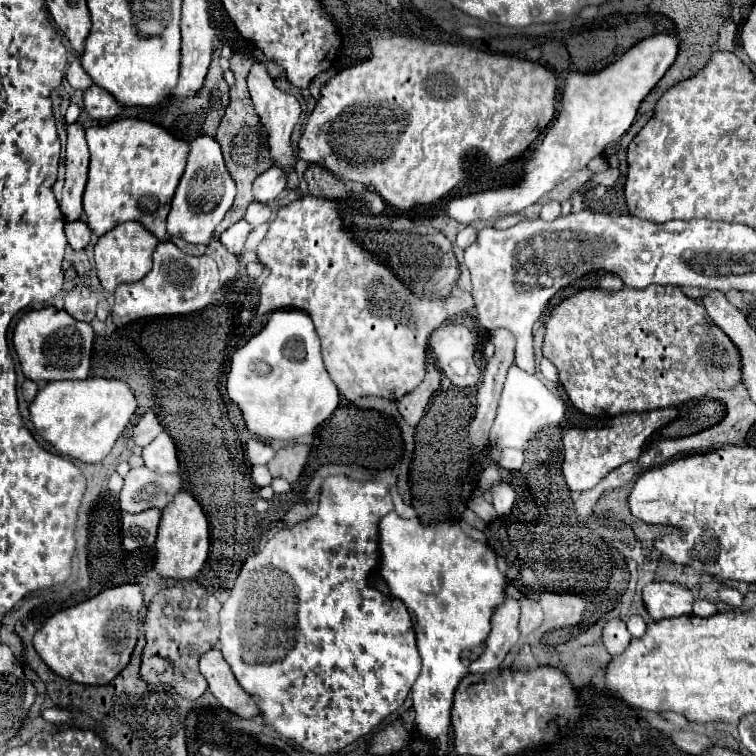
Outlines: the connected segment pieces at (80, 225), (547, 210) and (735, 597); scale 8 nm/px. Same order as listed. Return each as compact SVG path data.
M84 218L66 224L66 238L74 250L84 250L90 244L90 236L92 236L92 230L88 228Z
M546 202L544 206L542 206L542 210L540 210L540 218L544 218L544 220L554 220L554 218L558 218L560 216L560 204L558 202Z
M734 588L720 590L720 600L726 602L726 604L730 604L730 606L734 606L734 608L740 608L744 604L744 596L738 590L734 590Z

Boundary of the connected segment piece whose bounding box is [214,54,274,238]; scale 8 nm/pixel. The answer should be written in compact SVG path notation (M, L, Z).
M234 54L230 58L230 70L236 76L236 86L230 88L230 104L226 108L226 114L224 114L222 122L220 122L218 132L216 132L214 138L222 146L224 162L226 162L226 168L228 168L232 180L236 182L238 194L236 194L234 204L228 210L228 214L218 224L218 228L214 232L214 238L218 238L224 230L228 230L232 224L236 224L240 218L244 218L244 212L246 212L248 204L254 200L254 196L252 196L252 182L262 172L266 172L268 168L274 166L274 160L270 156L270 146L268 146L268 132L266 132L264 124L260 122L258 114L254 112L254 106L252 106L252 100L250 100L250 92L248 92L248 86L246 86L246 76L250 72L250 66L252 66L252 60L244 58L244 54Z

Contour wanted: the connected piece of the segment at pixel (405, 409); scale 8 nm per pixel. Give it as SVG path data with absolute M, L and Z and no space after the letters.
M428 358L426 360L426 378L424 382L408 396L402 396L398 400L398 408L400 408L400 414L404 416L404 420L410 424L410 426L416 426L428 406L428 400L442 388L442 372L440 368L436 366L434 358Z

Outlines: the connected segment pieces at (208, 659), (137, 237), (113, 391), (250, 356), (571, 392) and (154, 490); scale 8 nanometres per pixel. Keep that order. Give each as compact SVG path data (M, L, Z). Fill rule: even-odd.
M218 648L208 650L200 658L200 672L204 674L210 692L214 698L232 714L240 718L254 718L258 716L256 702L238 686L232 670L228 668L228 662L222 658L222 652Z
M124 222L106 232L106 236L102 236L94 248L96 270L104 290L112 292L122 282L138 282L152 268L152 252L156 250L158 242L160 240L140 222Z
M86 378L82 382L48 382L30 404L30 420L36 432L60 454L82 462L102 462L118 440L120 432L136 412L132 390L120 380Z
M300 310L272 312L264 330L236 350L226 390L230 400L242 410L246 428L254 436L284 444L312 434L340 402L338 388L320 354L320 340L312 318Z
M622 286L618 292L606 292L604 288L584 288L578 294L562 300L550 314L546 322L546 334L544 334L544 346L542 354L556 364L560 382L570 398L570 402L582 410L584 414L590 416L600 416L600 418L612 418L624 412L646 412L646 410L656 410L656 408L670 408L684 404L694 398L704 398L710 390L732 390L736 384L742 382L742 358L736 348L736 344L708 318L706 308L688 298L680 288L674 286L648 286L648 288L632 288L632 286Z
M146 466L132 468L124 476L124 488L120 492L120 510L138 514L148 508L164 508L172 502L174 494L182 488L178 474L156 474Z

